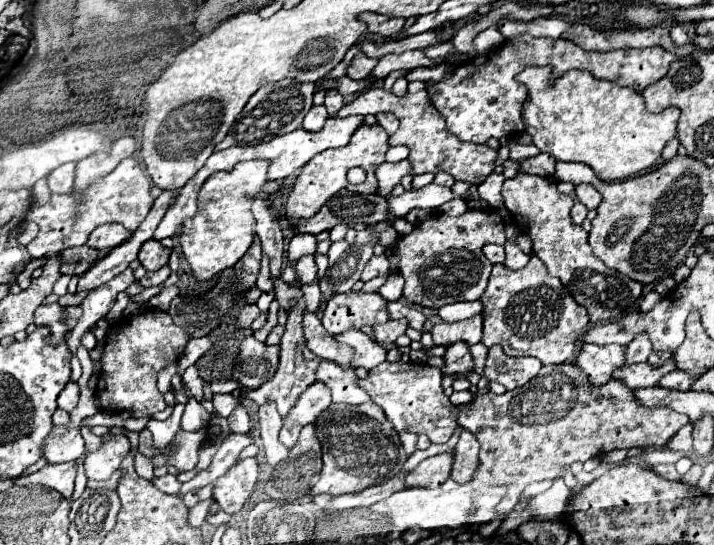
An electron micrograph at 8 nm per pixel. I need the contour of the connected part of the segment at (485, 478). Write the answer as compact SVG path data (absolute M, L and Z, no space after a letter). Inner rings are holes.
M574 363L542 367L524 387L504 395L480 393L466 407L458 407L458 423L476 433L482 445L480 467L472 477L472 487L504 485L506 495L496 505L496 515L506 517L514 511L520 493L532 481L556 479L574 461L588 461L614 449L642 445L668 445L688 417L672 409L644 409L636 405L632 391L616 379L600 389L592 389L588 379Z

